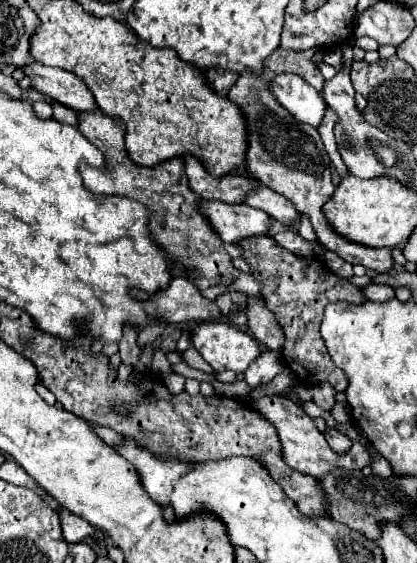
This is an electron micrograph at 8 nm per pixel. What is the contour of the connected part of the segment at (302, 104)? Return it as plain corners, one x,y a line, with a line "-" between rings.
280,74
270,82
270,90
278,102
300,122
316,128
320,126
326,112
326,102
308,82
304,82
304,78
294,74

